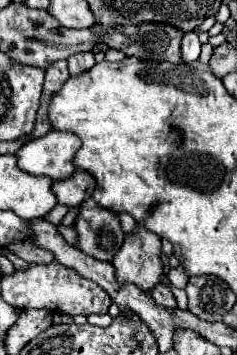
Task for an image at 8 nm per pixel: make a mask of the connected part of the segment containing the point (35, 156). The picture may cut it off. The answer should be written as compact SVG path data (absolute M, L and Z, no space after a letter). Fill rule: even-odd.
M51 129L47 135L25 143L17 151L19 167L33 175L47 175L51 179L67 179L73 171L75 153L81 147L81 139L75 133Z

